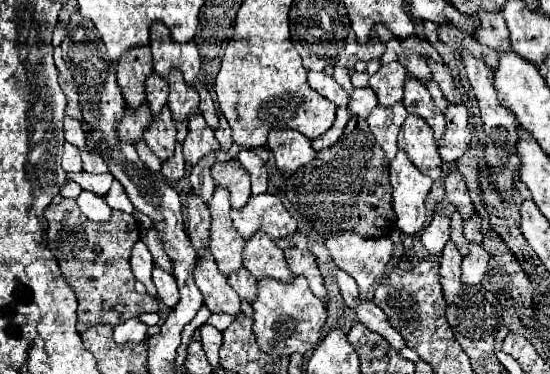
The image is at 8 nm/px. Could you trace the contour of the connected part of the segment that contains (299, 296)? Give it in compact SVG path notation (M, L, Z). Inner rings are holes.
M296 277L290 283L280 283L276 279L258 281L256 301L252 301L256 343L268 355L292 355L308 353L322 339L322 327L326 323L326 303L318 299L304 277Z

